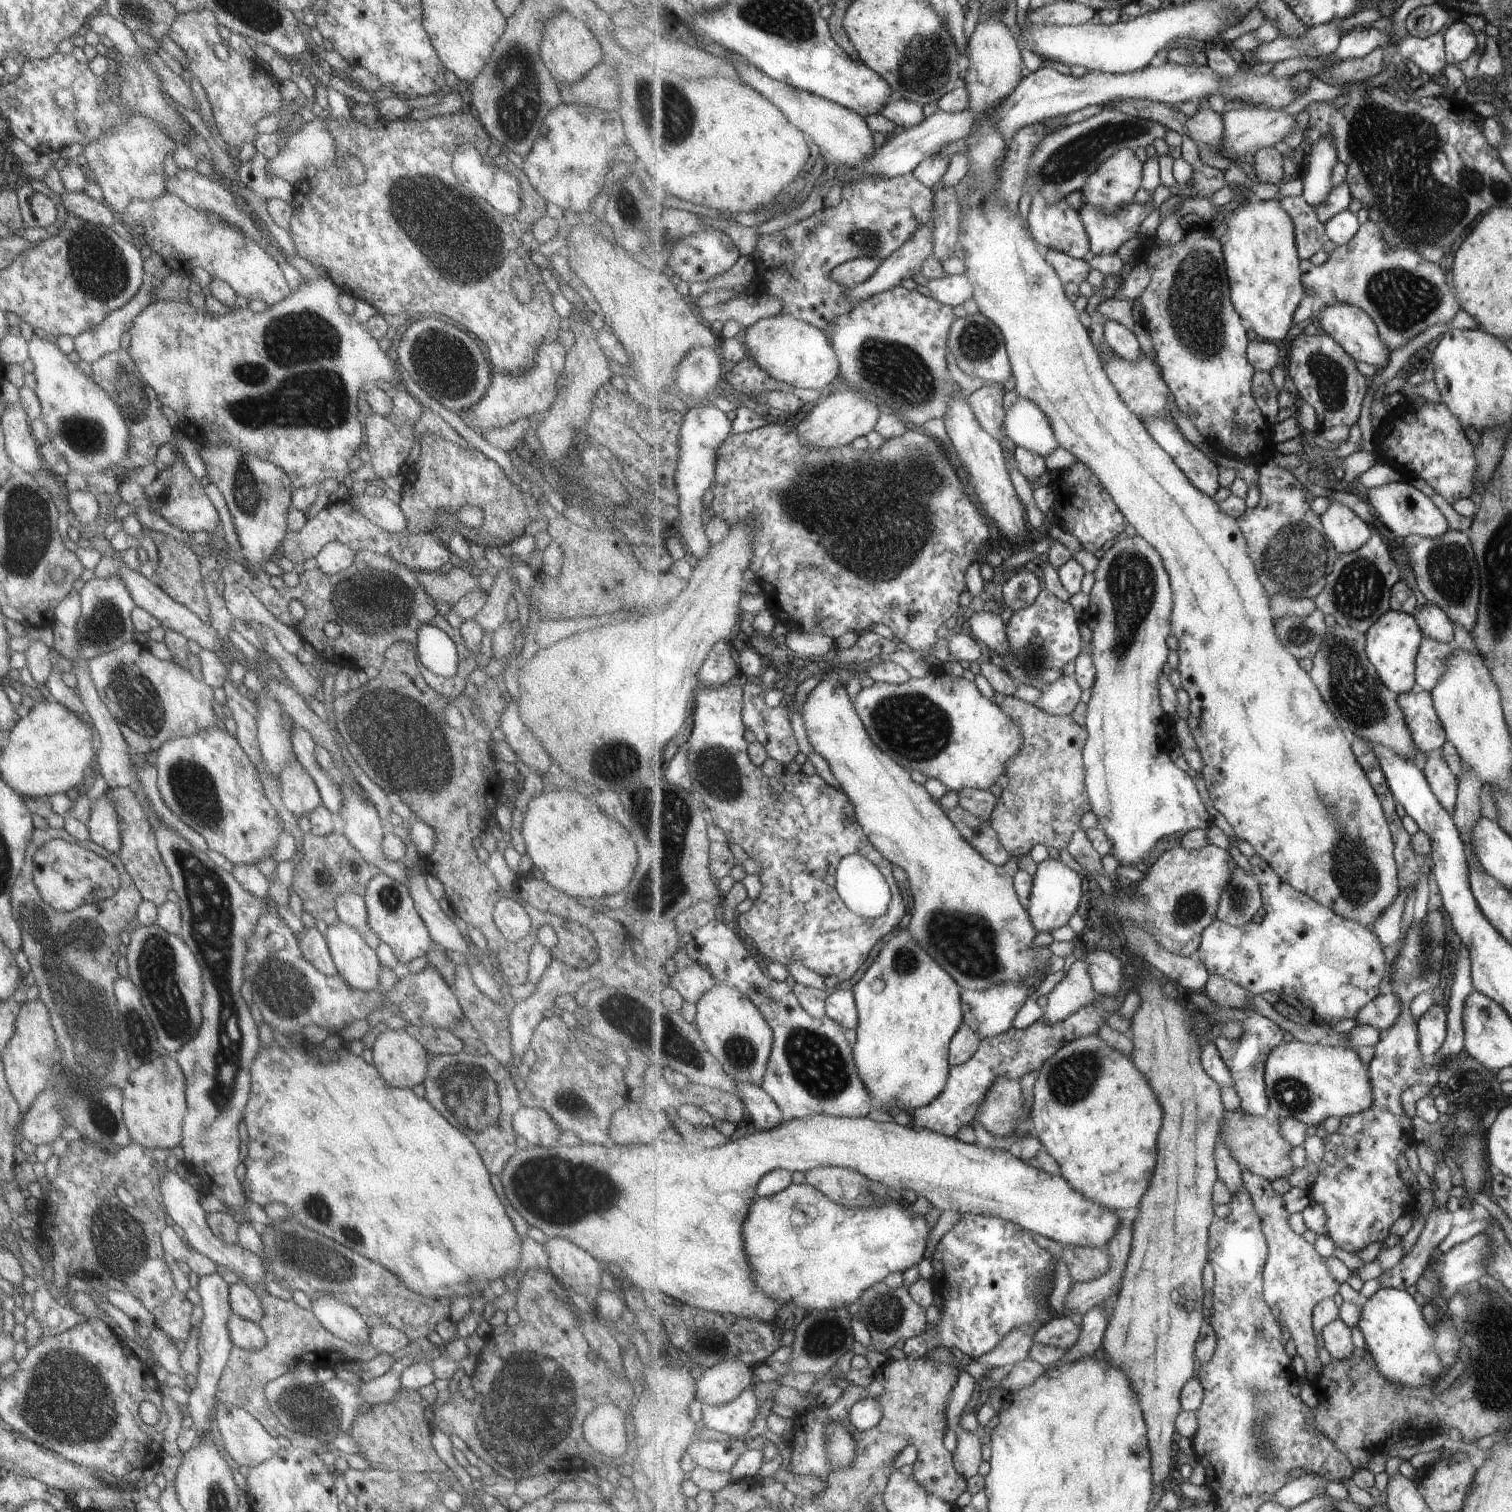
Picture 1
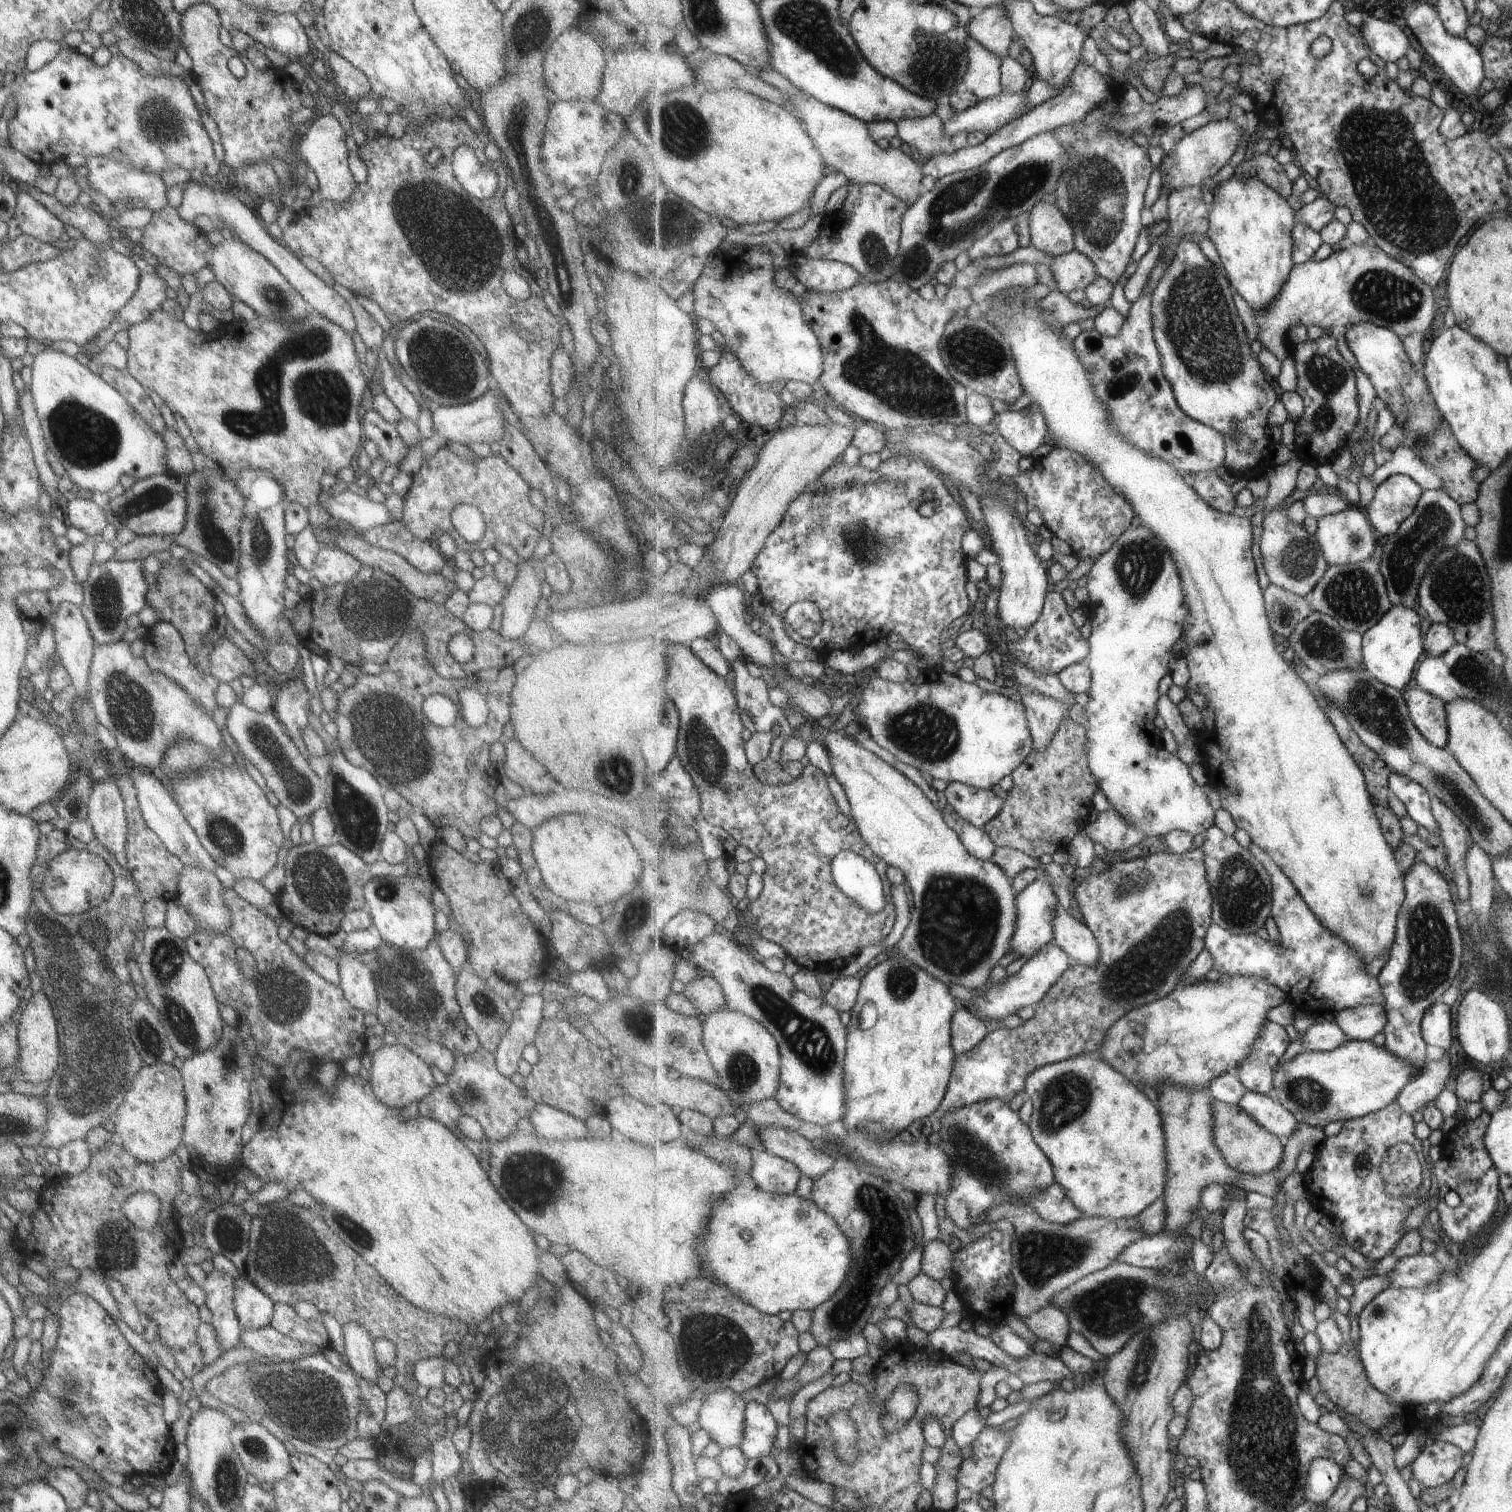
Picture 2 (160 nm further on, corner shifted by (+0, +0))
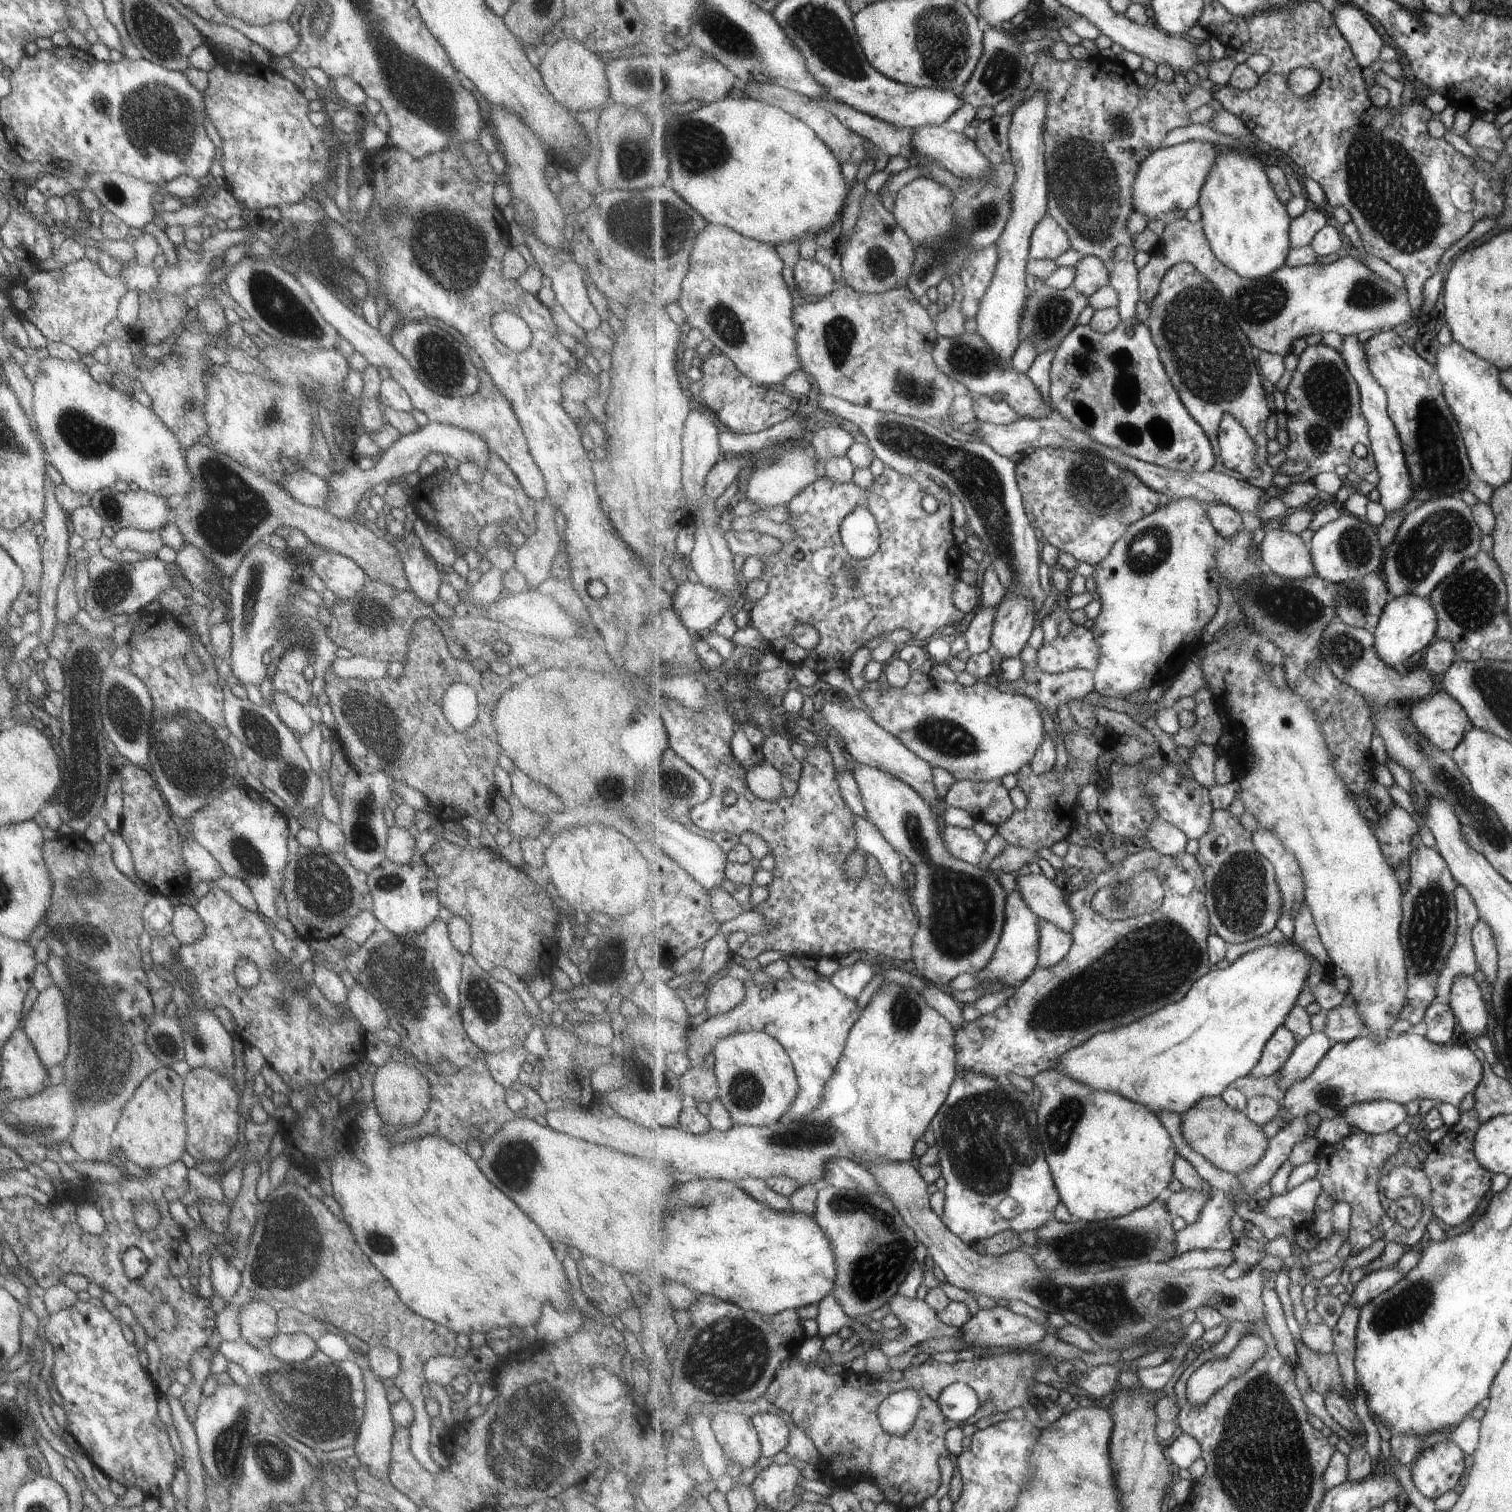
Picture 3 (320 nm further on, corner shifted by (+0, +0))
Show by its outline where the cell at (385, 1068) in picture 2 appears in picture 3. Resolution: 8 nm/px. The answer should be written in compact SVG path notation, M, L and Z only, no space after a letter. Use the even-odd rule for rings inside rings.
M389 1061L377 1067L373 1076L373 1106L379 1118L385 1124L394 1124L395 1128L410 1127L417 1124L428 1107L430 1099L427 1080L406 1062Z

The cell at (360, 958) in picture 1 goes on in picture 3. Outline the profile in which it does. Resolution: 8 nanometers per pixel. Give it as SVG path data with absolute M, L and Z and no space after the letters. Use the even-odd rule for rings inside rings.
M355 983L346 994L345 1005L368 1034L376 1035L378 1030L389 1027L388 1018L381 1010L382 1006L377 1002L376 997L358 983Z

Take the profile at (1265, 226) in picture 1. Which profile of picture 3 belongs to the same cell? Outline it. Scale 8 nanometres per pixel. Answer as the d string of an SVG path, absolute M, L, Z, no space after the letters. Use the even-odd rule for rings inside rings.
M1222 149L1203 185L1198 206L1209 244L1221 262L1242 277L1258 279L1283 266L1292 249L1292 215L1272 185L1266 166L1245 151Z

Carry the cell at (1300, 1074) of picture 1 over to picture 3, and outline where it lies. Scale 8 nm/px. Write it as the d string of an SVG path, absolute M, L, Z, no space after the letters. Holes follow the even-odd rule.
M1406 1032L1395 1034L1382 1043L1359 1036L1349 1042L1334 1044L1310 1077L1285 1092L1277 1116L1260 1128L1271 1139L1287 1116L1295 1118L1315 1112L1322 1120L1332 1119L1341 1116L1342 1110L1349 1105L1377 1099L1405 1105L1417 1098L1426 1098L1461 1108L1468 1094L1475 1092L1483 1080L1483 1059L1469 1042L1442 1045L1431 1042L1426 1035Z

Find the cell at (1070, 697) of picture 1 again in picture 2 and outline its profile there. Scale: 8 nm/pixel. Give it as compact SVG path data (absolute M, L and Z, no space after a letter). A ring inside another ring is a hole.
M1026 692L1021 701L1028 710L1029 726L1032 730L1034 750L1045 752L1059 730L1061 722L1067 716L1063 701L1035 692Z

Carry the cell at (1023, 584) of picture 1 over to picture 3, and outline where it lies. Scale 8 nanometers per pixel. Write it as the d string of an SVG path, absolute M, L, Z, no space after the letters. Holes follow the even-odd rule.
M1006 592L999 606L992 646L1005 659L1019 657L1038 623L1034 605L1023 595Z

